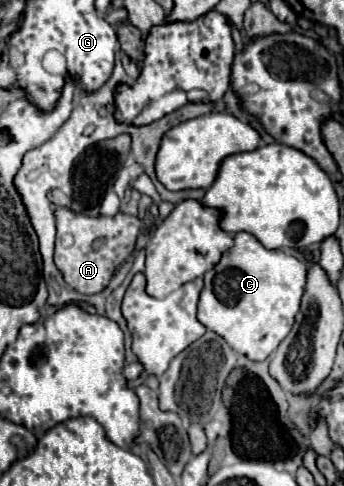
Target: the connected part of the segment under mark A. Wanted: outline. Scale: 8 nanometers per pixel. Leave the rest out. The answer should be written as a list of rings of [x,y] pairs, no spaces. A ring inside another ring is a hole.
[[[57,208],[57,242],[55,242],[55,264],[63,272],[65,282],[81,294],[97,294],[107,288],[119,264],[123,264],[133,248],[143,222],[137,216],[117,212],[115,216],[83,216],[67,208]],[[103,236],[105,244],[93,250],[93,240]]]

